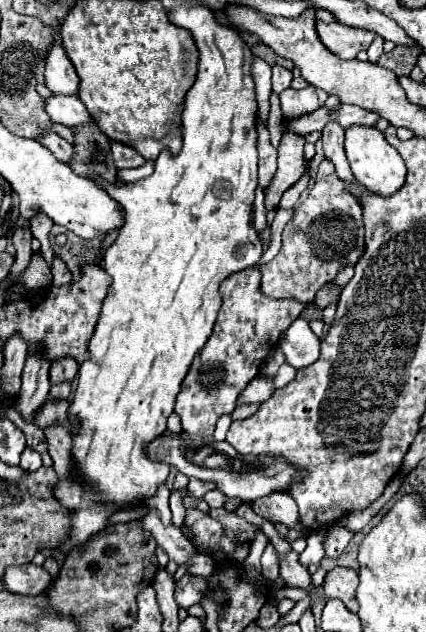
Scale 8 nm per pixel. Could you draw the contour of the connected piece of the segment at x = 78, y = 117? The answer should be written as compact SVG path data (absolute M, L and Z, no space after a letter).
M53 95L51 99L45 101L45 111L55 123L67 125L67 127L77 127L85 123L93 123L89 111L81 103L79 97L65 97L65 95Z

